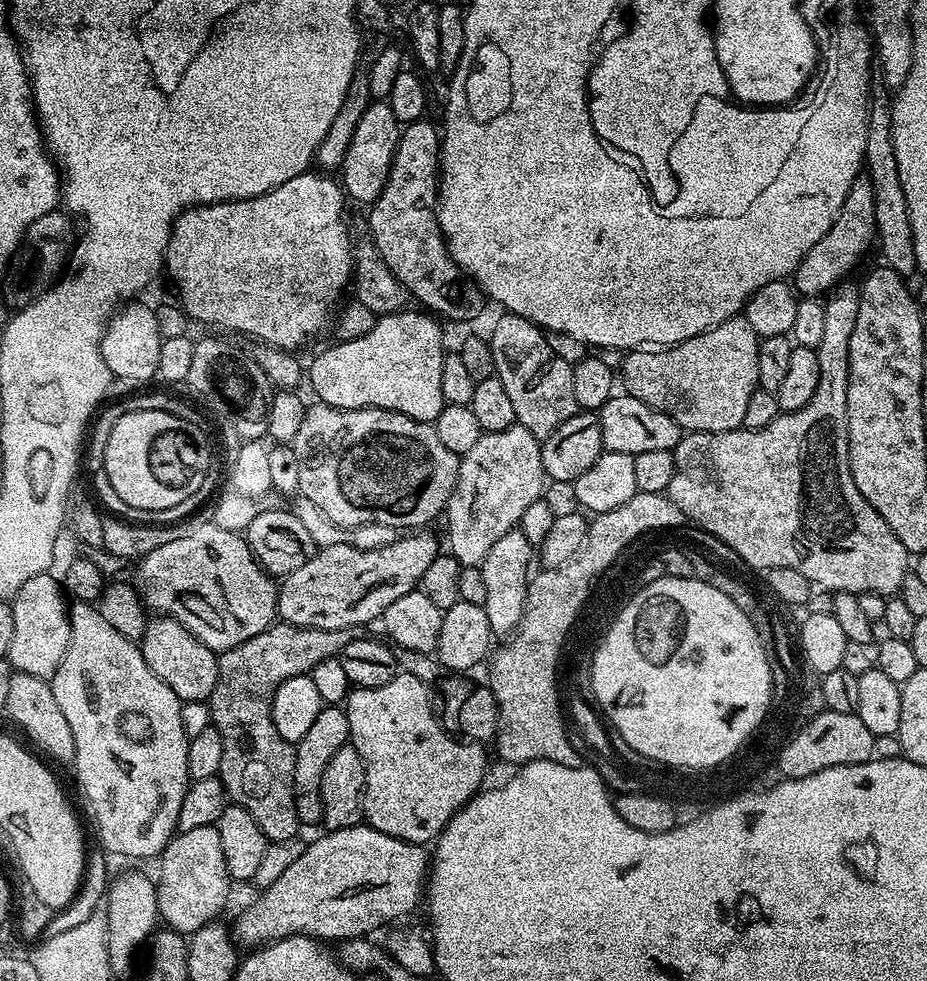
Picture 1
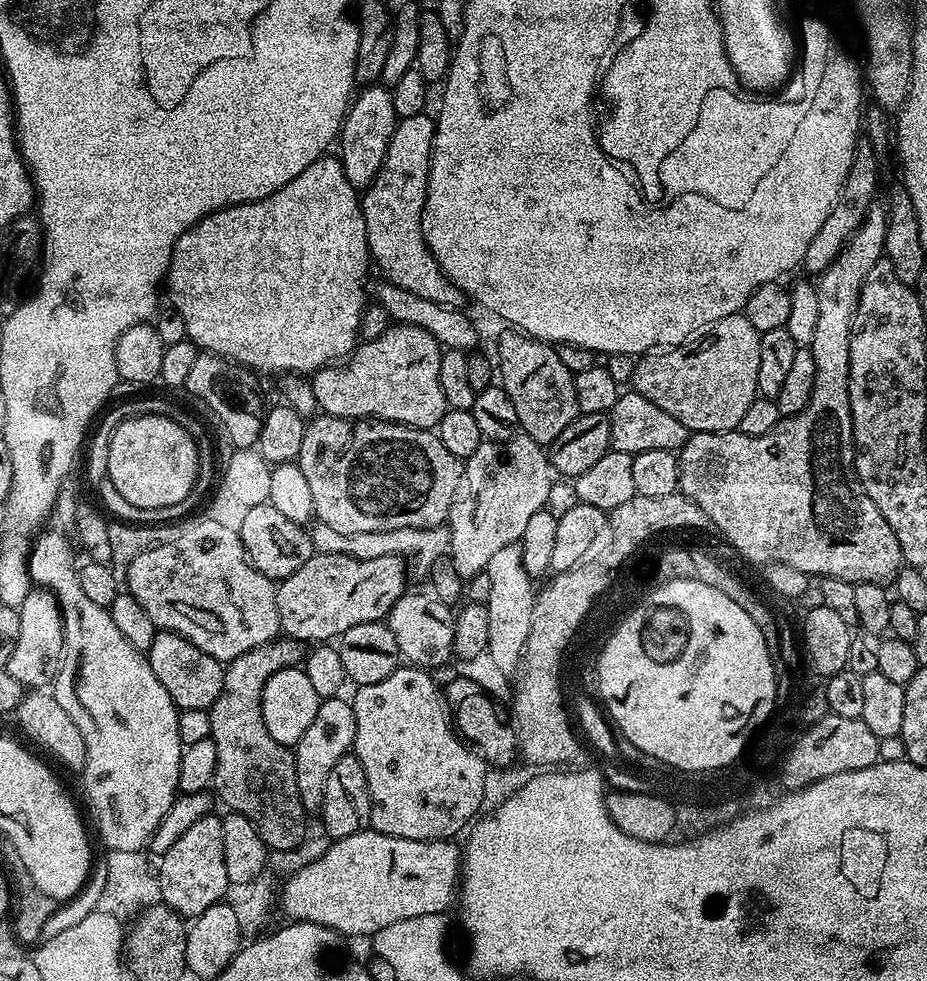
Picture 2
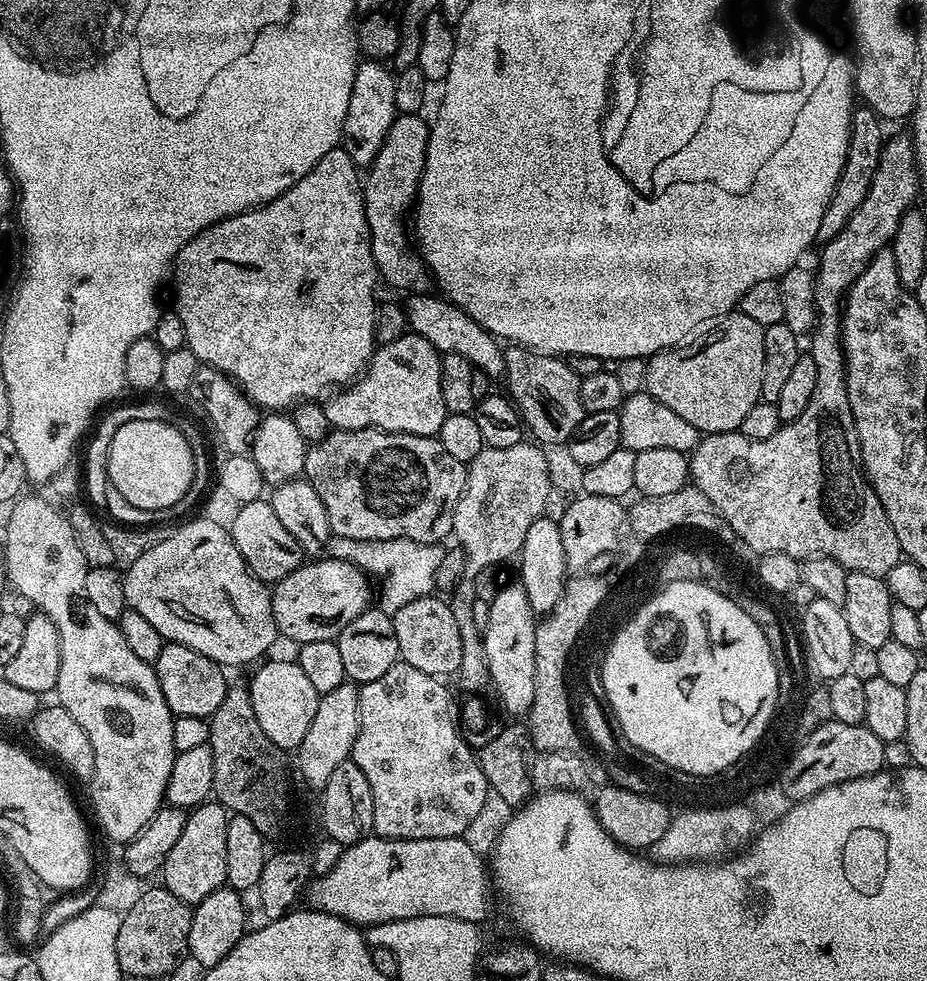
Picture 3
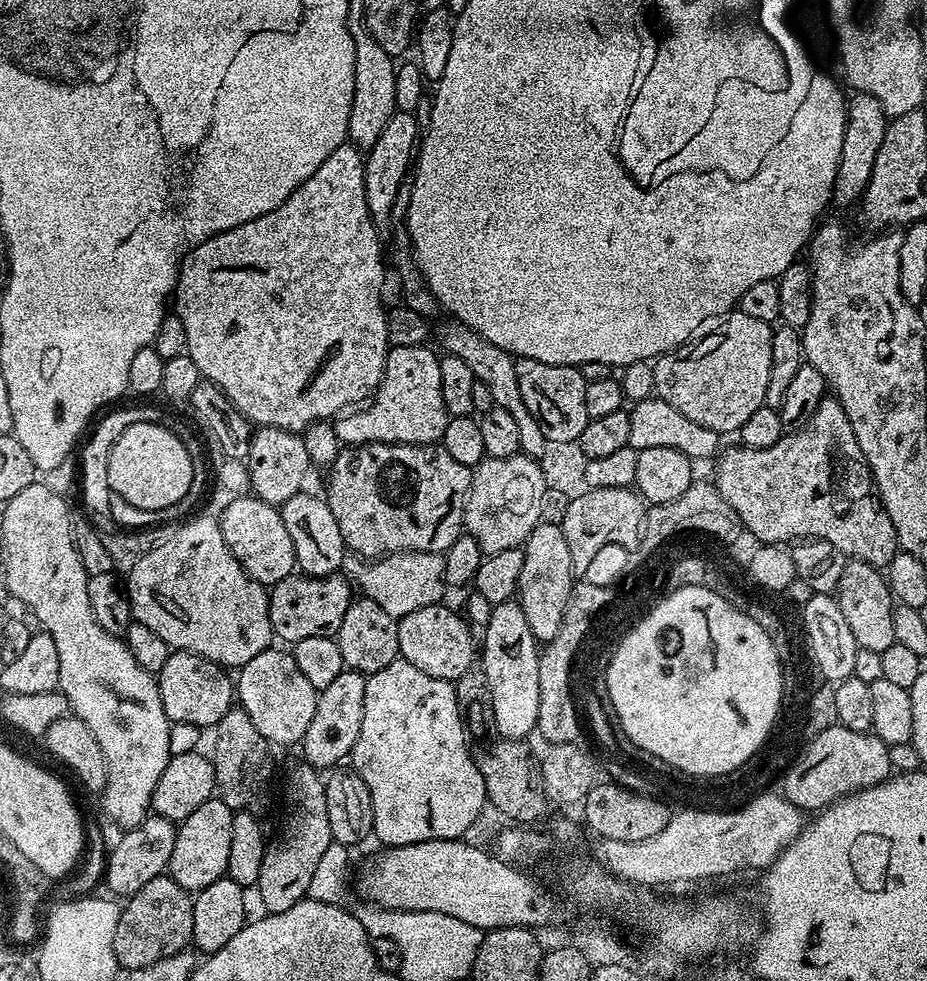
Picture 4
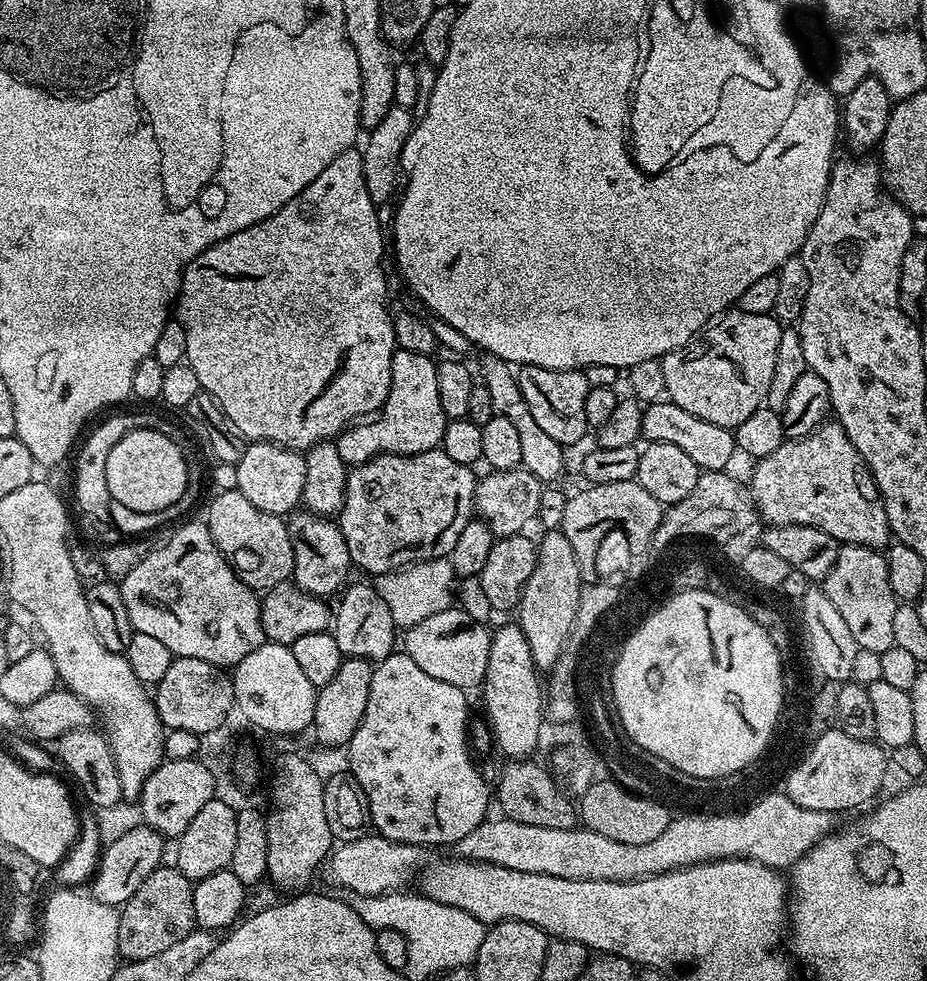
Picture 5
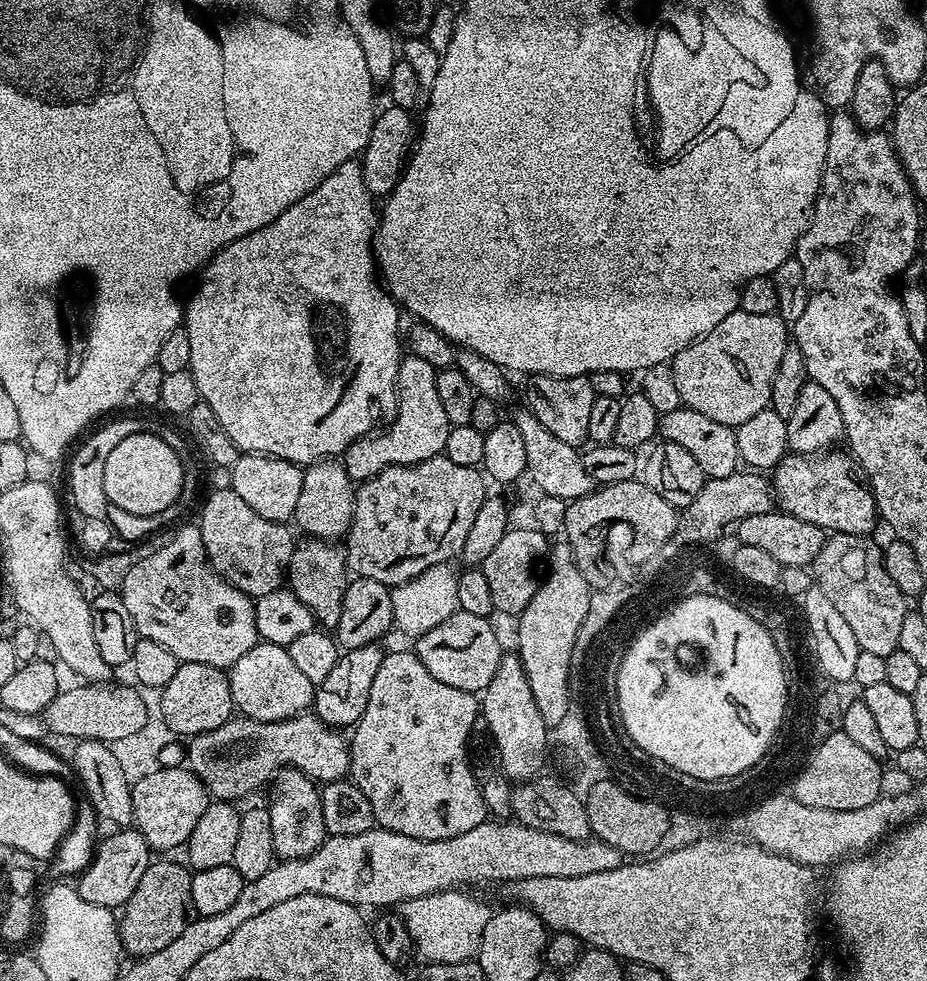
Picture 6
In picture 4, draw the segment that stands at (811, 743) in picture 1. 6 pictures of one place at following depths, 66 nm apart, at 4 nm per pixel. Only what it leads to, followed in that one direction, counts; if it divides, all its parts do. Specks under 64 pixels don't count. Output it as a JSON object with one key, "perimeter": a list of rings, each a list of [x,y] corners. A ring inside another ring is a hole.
{"perimeter":[[[838,723],[824,726],[820,739],[809,749],[804,760],[791,761],[788,773],[782,776],[786,800],[801,810],[819,810],[841,800],[851,792],[861,792],[893,775],[886,742],[872,732],[859,732]]]}

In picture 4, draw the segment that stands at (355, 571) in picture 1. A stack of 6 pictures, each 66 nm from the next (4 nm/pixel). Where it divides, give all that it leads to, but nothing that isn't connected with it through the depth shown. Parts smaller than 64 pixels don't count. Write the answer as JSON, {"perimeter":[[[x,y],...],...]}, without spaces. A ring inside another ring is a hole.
{"perimeter":[[[293,574],[282,578],[277,584],[271,585],[268,592],[268,613],[273,637],[277,641],[285,640],[288,646],[304,638],[335,637],[354,599],[354,592],[351,591],[353,589],[348,581],[340,574],[322,577]]]}

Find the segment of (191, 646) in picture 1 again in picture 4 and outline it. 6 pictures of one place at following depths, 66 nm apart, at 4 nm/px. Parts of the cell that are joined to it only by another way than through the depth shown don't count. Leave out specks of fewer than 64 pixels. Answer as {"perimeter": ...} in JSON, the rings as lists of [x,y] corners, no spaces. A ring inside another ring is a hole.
{"perimeter":[[[169,651],[166,666],[162,666],[162,670],[156,676],[156,685],[162,698],[162,710],[166,710],[166,718],[173,724],[190,722],[190,726],[198,726],[202,730],[212,730],[234,706],[233,677],[221,665],[193,652]]]}

